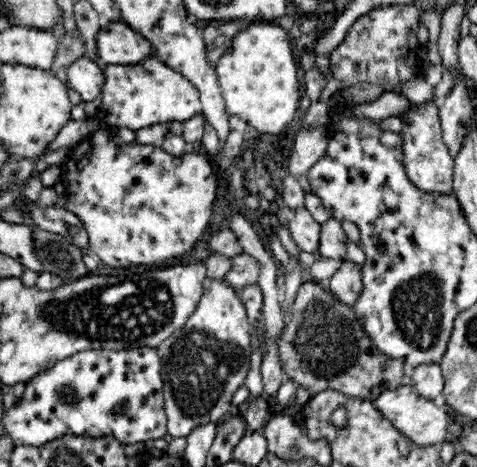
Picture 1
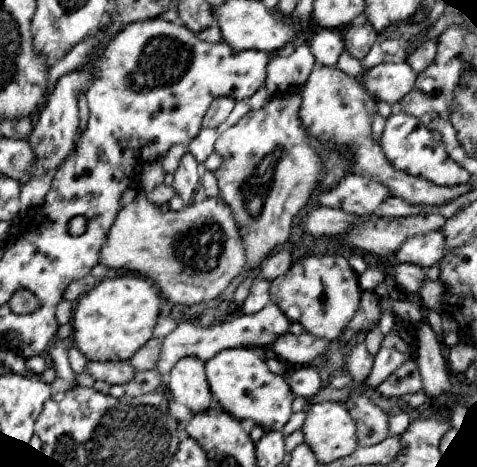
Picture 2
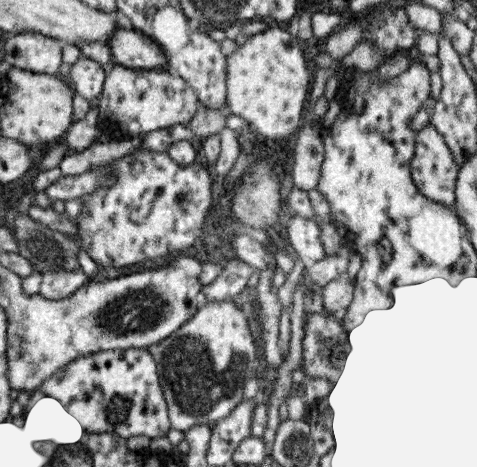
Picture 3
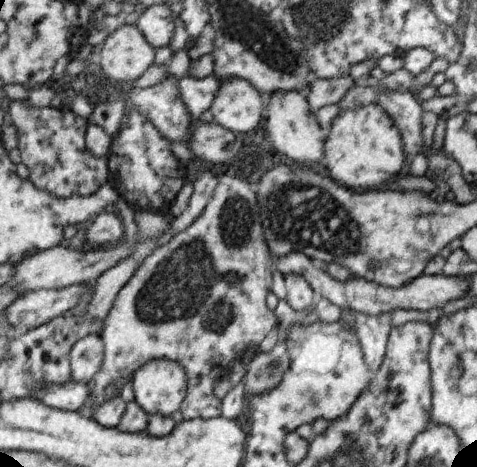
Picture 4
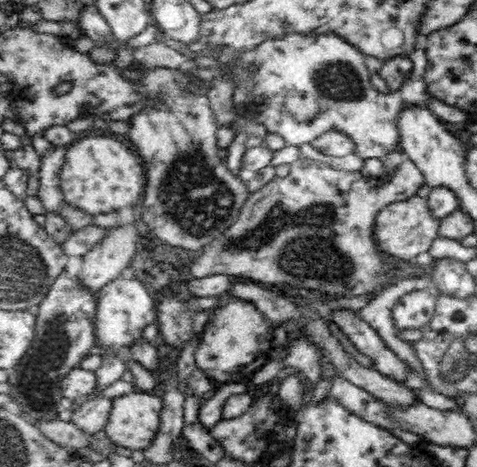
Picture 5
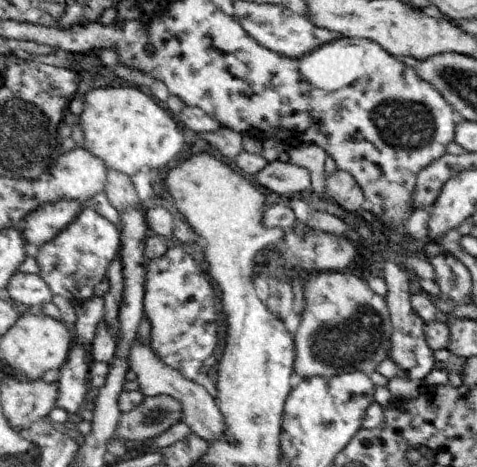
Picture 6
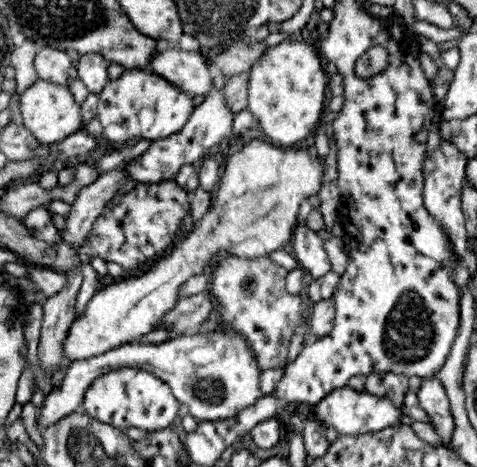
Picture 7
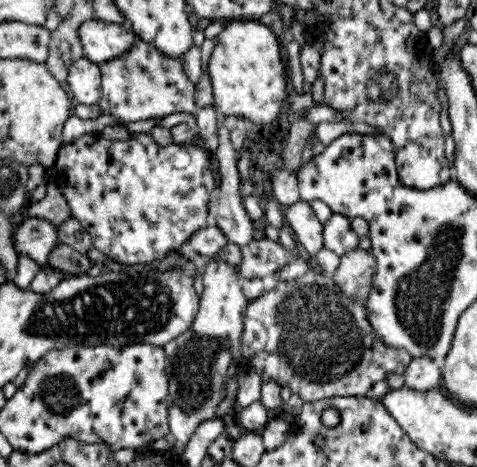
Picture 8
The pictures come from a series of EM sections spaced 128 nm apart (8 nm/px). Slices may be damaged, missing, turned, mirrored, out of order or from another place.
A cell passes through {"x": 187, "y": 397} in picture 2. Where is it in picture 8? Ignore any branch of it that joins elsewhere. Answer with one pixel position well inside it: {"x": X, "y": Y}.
{"x": 101, "y": 41}

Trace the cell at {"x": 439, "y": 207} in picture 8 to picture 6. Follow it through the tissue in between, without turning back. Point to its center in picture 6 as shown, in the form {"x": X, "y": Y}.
{"x": 382, "y": 124}

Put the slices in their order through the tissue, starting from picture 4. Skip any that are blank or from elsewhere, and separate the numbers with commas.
4, 5, 2, 7, 6, 3, 1, 8

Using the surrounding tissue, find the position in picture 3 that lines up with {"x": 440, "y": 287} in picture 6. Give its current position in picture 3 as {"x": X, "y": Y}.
{"x": 288, "y": 436}

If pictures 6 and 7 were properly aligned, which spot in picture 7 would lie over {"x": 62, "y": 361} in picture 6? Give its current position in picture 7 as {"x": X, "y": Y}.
{"x": 42, "y": 140}

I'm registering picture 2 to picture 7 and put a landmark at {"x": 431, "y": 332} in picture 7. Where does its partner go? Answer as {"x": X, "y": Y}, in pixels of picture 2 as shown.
{"x": 130, "y": 47}

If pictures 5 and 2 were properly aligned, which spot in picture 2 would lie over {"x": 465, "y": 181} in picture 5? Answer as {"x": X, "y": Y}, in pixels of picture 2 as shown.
{"x": 328, "y": 19}

